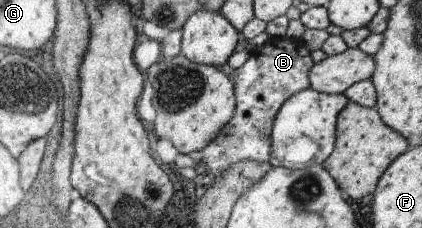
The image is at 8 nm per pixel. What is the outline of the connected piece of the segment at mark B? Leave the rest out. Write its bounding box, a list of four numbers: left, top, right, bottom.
[200,36,314,177]

